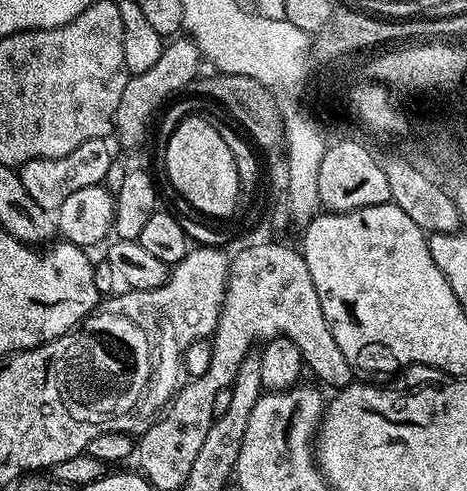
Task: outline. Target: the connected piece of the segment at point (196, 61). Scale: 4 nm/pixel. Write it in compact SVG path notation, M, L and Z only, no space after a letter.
M180 35L165 44L154 67L129 76L126 88L122 91L122 99L118 103L114 126L115 136L120 136L120 141L126 148L132 149L135 145L143 143L144 128L151 123L152 116L163 107L164 100L171 93L176 93L179 89L187 90L192 82L197 80L201 72L200 61L202 62L202 54L195 41L187 35Z

